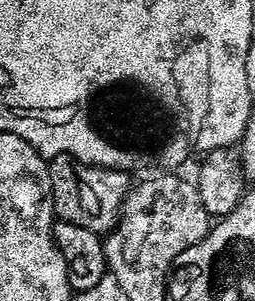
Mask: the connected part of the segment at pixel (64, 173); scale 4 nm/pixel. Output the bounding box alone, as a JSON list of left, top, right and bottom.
[48,156,132,235]

